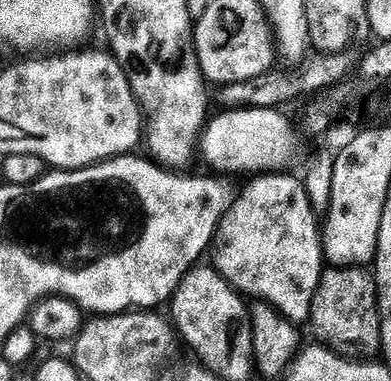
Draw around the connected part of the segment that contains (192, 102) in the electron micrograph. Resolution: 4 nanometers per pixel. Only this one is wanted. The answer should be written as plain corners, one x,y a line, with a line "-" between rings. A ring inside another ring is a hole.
163,61
159,67
133,67
129,87
143,116
143,143
149,146
148,154
166,169
185,169
181,167
198,154
199,140
210,114
204,73
193,71
193,67
180,67
177,61

